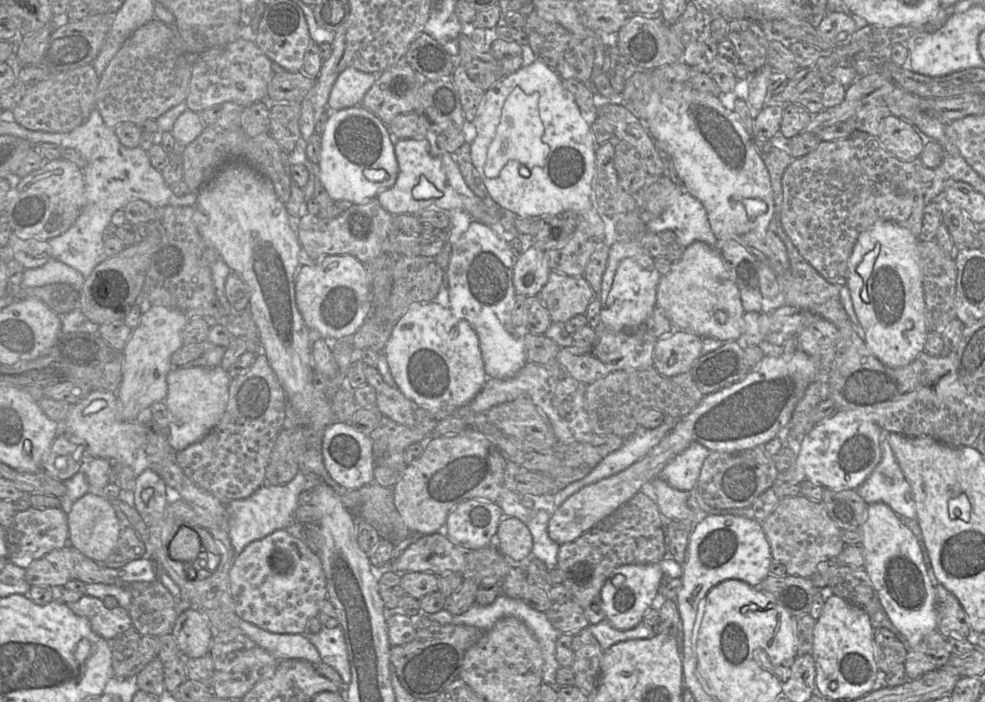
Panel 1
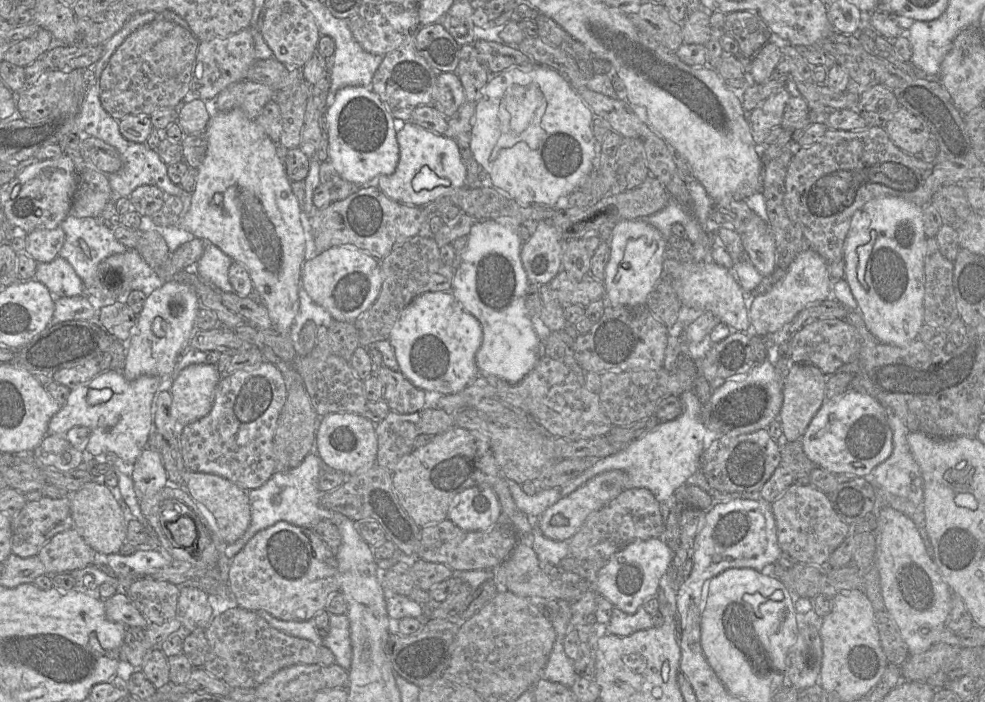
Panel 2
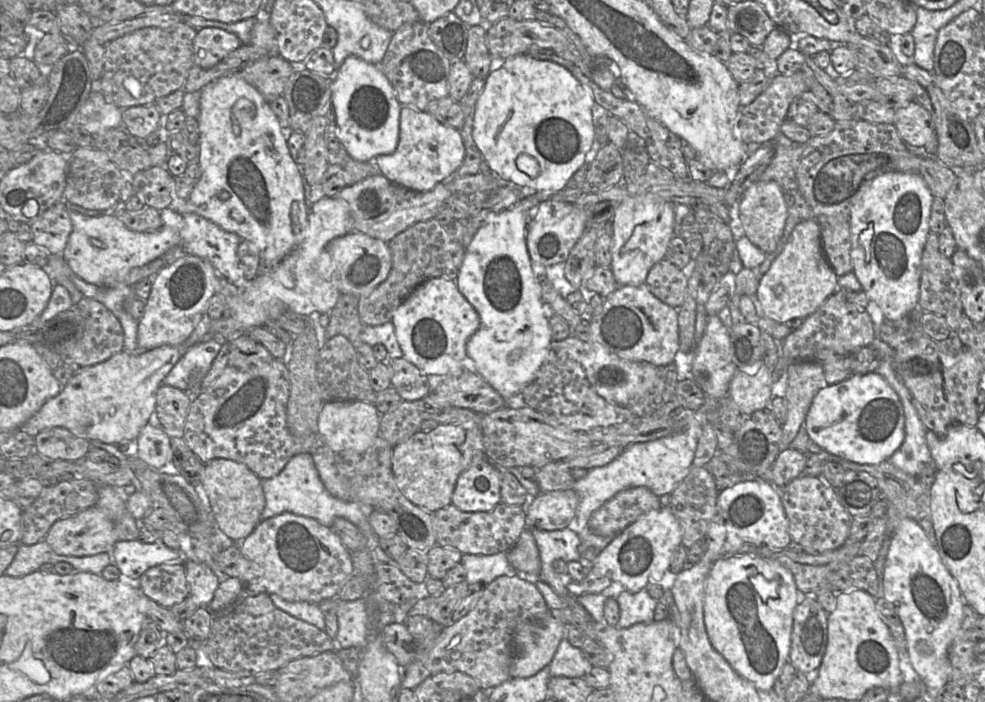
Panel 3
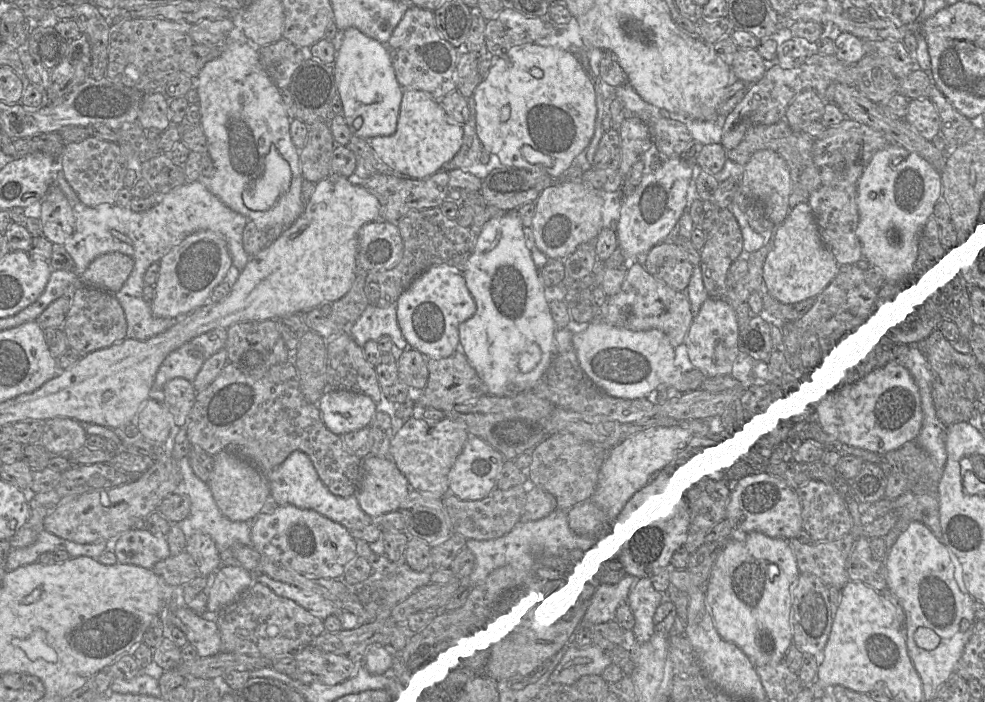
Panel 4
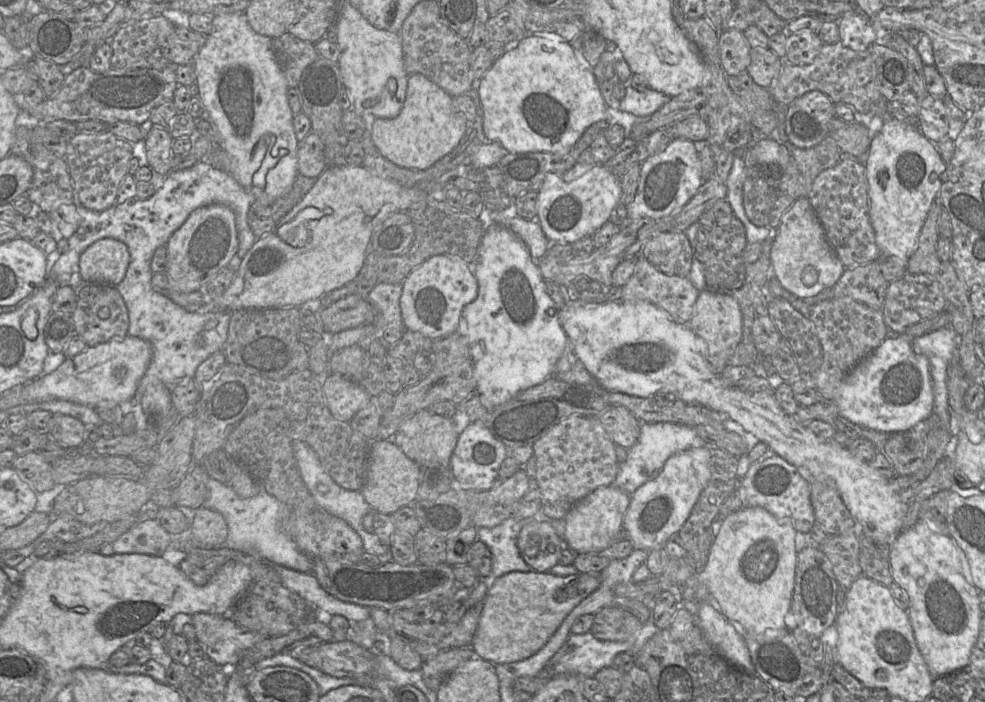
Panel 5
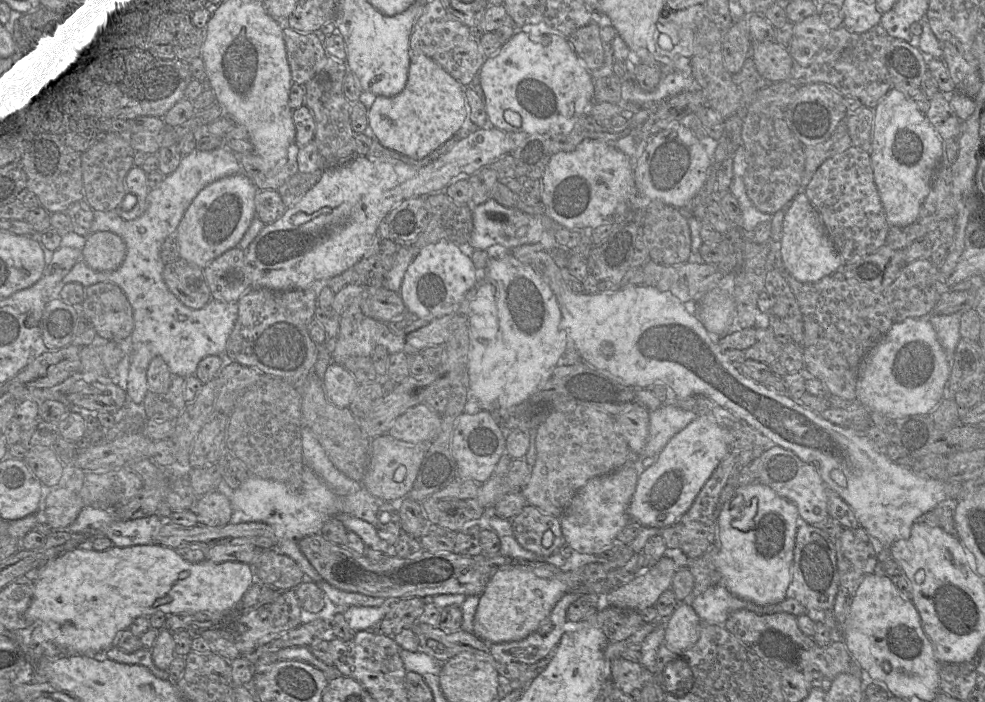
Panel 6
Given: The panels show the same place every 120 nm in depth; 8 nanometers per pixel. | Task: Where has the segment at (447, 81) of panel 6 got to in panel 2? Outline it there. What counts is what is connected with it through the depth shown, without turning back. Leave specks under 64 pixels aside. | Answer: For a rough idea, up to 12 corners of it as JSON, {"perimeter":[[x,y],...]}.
{"perimeter":[[398,123],[389,198],[422,207],[467,186],[456,140]]}

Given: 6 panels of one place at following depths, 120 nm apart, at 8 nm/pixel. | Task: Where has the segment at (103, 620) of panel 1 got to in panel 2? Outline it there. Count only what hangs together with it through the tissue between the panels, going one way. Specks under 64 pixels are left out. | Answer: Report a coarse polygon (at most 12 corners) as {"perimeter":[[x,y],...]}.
{"perimeter":[[118,591],[105,600],[108,620],[127,628],[150,623],[127,593]]}

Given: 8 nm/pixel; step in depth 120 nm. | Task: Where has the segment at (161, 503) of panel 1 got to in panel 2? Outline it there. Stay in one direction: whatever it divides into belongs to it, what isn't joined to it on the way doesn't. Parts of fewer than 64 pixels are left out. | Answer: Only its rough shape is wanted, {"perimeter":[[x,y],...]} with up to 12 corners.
{"perimeter":[[147,446],[133,464],[139,501],[168,483],[160,454]]}

